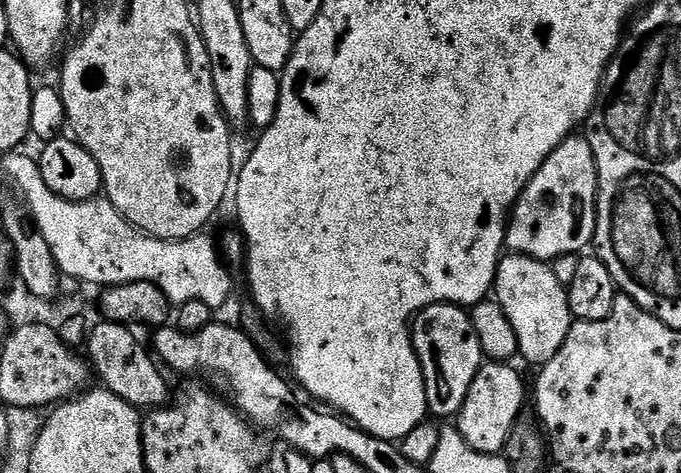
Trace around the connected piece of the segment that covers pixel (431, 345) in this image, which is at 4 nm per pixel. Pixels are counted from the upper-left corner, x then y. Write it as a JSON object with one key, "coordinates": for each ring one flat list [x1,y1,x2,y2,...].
{"coordinates":[[432,304,422,309,410,328,415,363,422,366,429,413,455,417,486,357,474,334,472,317,458,304]]}

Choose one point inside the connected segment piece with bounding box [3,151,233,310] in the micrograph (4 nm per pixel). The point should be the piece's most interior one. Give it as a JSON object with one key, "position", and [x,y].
{"position":[92,241]}

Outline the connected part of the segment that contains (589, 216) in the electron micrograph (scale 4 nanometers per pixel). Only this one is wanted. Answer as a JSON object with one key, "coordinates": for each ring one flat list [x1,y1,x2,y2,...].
{"coordinates":[[573,134,560,143,554,151,546,158,546,162,538,170,538,174,534,174,534,178,524,188,524,193,516,202,516,207,510,213,508,221,508,231,506,233,506,248,509,253,517,256,529,256,535,260,543,260,551,262,557,260,559,256,575,256,583,253,584,248,593,243,596,234,596,159,594,158,594,150,590,150,590,142,583,135]]}

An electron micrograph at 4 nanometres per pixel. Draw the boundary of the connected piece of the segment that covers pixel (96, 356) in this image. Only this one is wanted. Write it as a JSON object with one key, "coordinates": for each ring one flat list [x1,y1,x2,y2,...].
{"coordinates":[[101,323,89,331,86,343,86,360,95,379,97,376,118,399,125,400,136,408,155,410,165,407,170,400,168,380,163,376,165,373,158,367,157,361,150,355,149,349,140,345,139,338,131,332,132,328,127,323]]}

